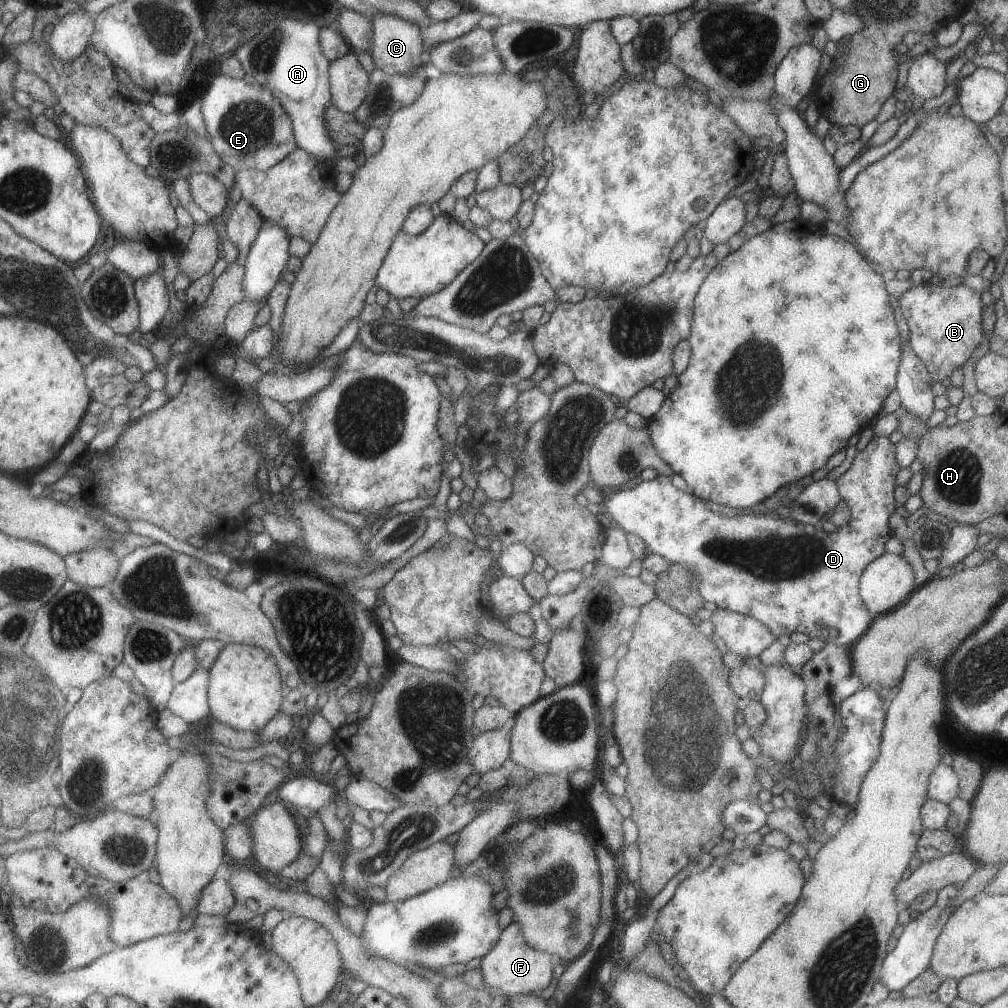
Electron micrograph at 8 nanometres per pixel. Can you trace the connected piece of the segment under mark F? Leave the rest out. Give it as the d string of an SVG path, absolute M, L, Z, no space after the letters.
M512 921L503 931L498 944L481 958L481 969L488 988L507 996L531 994L550 986L554 973L551 954L536 950L525 941L521 924Z

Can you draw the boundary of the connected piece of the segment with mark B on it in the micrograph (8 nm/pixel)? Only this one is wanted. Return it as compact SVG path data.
M930 282L912 285L899 296L899 307L909 326L909 343L934 381L947 382L954 369L969 360L984 340L984 302L980 293L964 283L953 287Z

